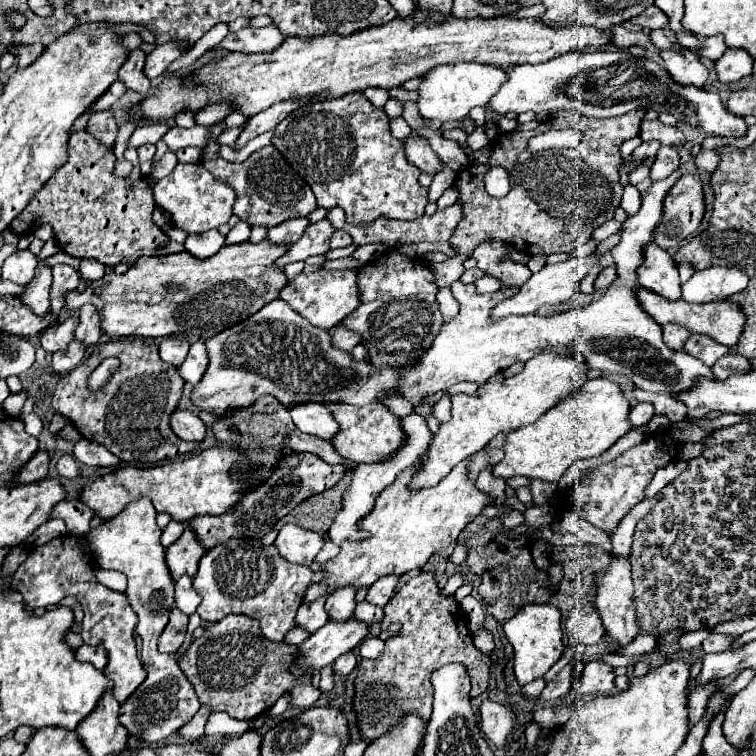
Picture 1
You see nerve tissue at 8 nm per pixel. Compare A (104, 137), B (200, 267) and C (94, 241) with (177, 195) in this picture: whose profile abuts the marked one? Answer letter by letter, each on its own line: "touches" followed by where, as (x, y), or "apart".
A: apart
B: apart
C: touches (153, 197)

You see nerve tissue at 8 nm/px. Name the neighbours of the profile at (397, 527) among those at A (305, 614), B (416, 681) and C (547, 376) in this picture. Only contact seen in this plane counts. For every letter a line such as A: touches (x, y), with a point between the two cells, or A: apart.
A: touches (313, 600)
B: touches (416, 570)
C: touches (433, 485)

